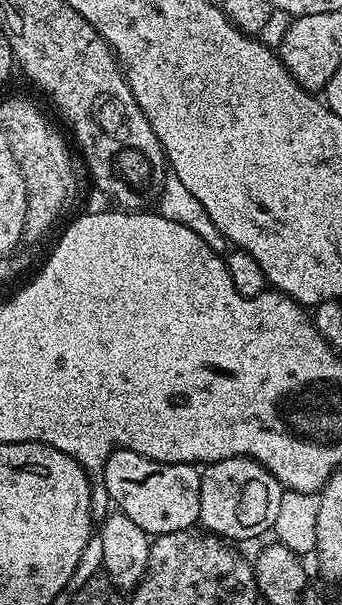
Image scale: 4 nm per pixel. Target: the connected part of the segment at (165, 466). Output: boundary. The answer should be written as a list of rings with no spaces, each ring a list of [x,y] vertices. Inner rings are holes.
[[[129,450],[112,451],[102,471],[104,490],[120,505],[119,513],[130,516],[149,536],[190,530],[199,523],[200,475],[191,462],[159,462]]]

